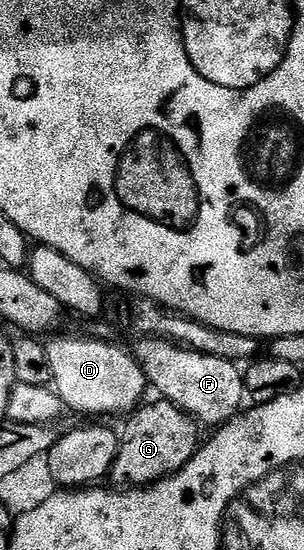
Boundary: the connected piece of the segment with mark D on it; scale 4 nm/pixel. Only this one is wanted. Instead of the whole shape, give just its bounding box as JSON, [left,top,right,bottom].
[46,335,150,415]

